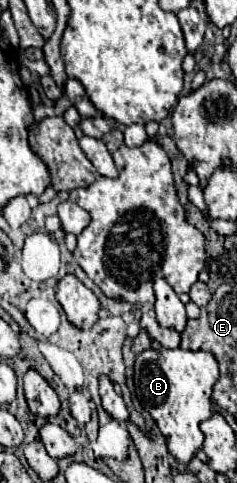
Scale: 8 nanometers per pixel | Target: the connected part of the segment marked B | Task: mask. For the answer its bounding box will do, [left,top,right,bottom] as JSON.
[135,348,219,464]

